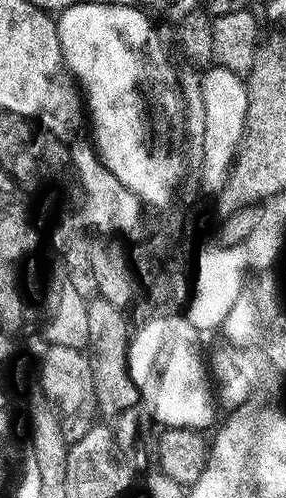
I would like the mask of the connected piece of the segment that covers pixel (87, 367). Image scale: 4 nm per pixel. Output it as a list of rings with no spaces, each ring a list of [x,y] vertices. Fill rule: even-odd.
[[[50,345],[48,354],[41,359],[41,365],[43,365],[42,388],[52,402],[52,408],[59,417],[68,442],[81,440],[81,436],[85,436],[97,425],[97,419],[100,417],[92,359],[83,350]]]

